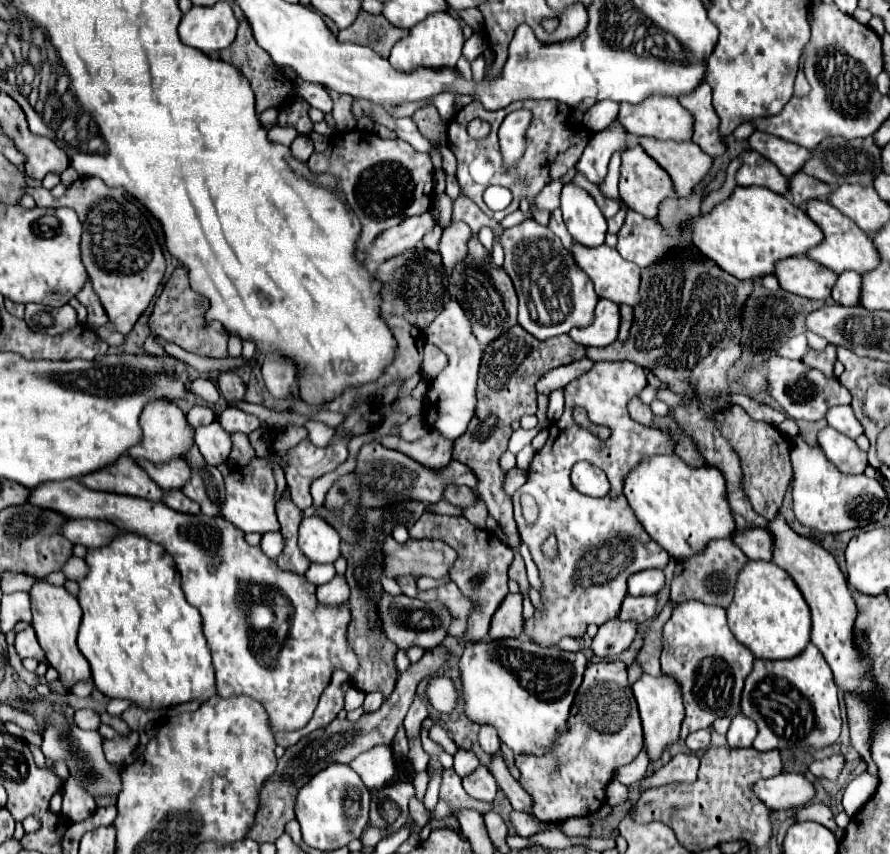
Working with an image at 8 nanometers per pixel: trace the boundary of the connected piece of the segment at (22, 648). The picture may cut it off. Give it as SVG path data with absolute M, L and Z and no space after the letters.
M28 627L28 629L24 629L16 635L16 651L22 659L24 657L32 657L36 661L44 659L44 651L38 645L38 639L36 639L36 633L34 633L32 627Z

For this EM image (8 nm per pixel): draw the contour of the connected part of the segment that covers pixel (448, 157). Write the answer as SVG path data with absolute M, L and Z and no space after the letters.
M440 147L442 151L442 167L448 175L456 175L456 159L454 159L454 153L448 149L448 147Z

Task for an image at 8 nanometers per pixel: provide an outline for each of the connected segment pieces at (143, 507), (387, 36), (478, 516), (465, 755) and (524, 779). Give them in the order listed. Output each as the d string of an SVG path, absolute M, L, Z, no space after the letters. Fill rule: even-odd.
M78 479L66 481L48 481L30 491L30 503L60 511L68 519L102 519L116 525L122 531L130 531L142 535L154 543L160 543L174 559L176 569L182 577L182 589L190 605L194 605L204 619L204 635L208 639L208 647L212 653L214 669L216 669L216 687L220 697L248 695L262 703L268 713L268 723L272 733L280 731L296 731L302 729L310 719L318 705L320 693L328 687L332 673L342 669L348 673L348 681L352 681L354 671L358 671L358 659L348 643L346 629L350 623L350 609L344 605L338 607L320 607L316 599L316 585L308 583L304 575L294 575L290 571L282 571L276 561L266 557L260 547L252 547L244 541L244 533L238 531L232 523L222 517L206 517L206 515L182 515L164 503L152 503L140 497L126 497L116 493L100 493L82 485ZM250 585L258 585L264 591L280 593L288 605L290 613L284 619L276 617L274 605L268 601L256 601L248 591Z
M360 11L356 21L348 29L340 31L338 39L372 47L376 53L388 57L392 45L406 35L406 29L394 27L384 15L370 15L366 11Z
M478 499L474 507L464 509L464 517L478 529L486 529L486 515L488 515L488 510L486 505L482 505L482 499Z
M458 749L456 751L456 755L454 755L454 771L460 777L466 777L466 775L474 773L478 765L480 765L480 761L472 751L466 751L466 749Z
M624 661L614 663L594 663L586 667L584 681L576 693L570 719L568 719L568 733L558 739L558 745L552 753L544 757L530 757L530 755L516 755L516 767L520 769L520 785L530 793L534 799L534 815L544 823L560 823L570 817L584 817L596 813L606 801L606 787L612 781L614 773L636 759L642 751L642 723L638 715L638 705L634 693L628 683L628 671Z

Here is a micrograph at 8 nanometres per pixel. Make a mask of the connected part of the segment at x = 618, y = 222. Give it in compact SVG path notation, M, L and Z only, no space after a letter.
M622 206L614 217L607 220L608 232L617 234L624 223L625 216L626 216L626 207Z

